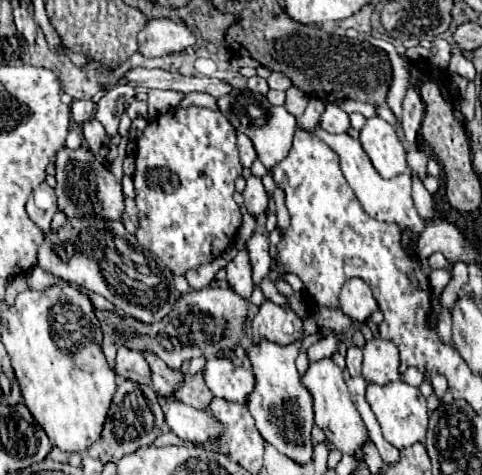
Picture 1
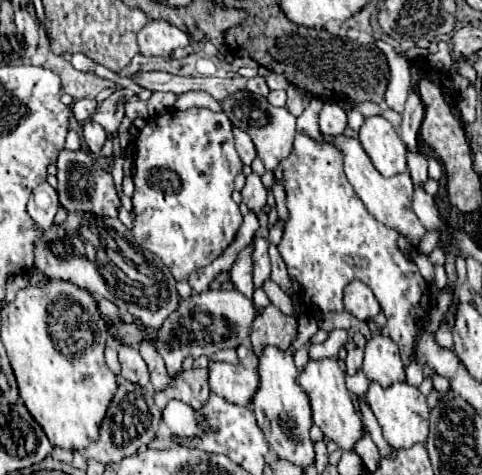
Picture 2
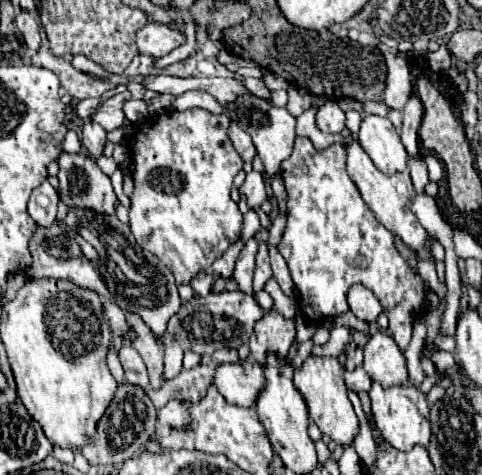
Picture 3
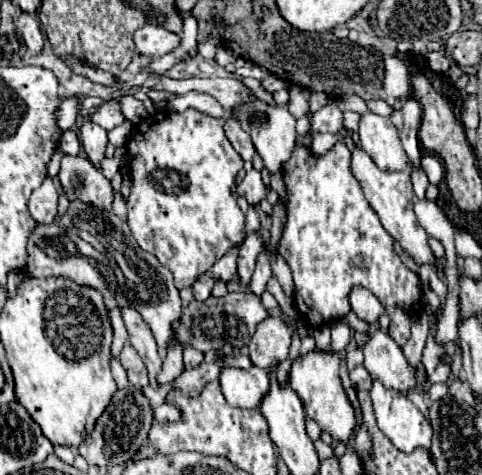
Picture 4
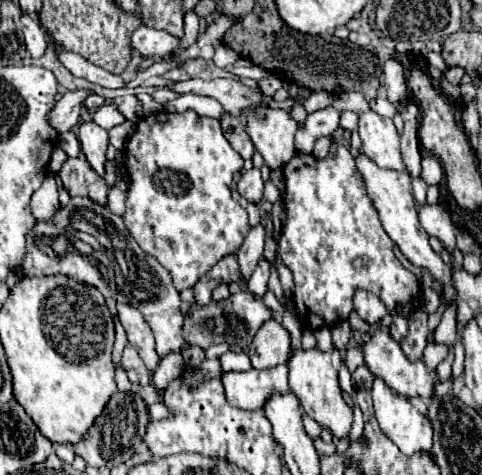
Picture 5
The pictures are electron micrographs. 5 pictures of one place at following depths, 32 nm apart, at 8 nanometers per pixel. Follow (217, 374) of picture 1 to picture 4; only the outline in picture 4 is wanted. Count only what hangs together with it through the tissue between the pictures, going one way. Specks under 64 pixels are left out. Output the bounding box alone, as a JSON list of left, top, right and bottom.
[220,368,268,408]

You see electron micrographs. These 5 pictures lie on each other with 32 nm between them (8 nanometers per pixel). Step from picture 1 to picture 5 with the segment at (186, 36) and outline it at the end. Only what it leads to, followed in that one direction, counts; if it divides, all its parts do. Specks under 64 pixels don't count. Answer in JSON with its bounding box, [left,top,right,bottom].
[132,26,180,56]

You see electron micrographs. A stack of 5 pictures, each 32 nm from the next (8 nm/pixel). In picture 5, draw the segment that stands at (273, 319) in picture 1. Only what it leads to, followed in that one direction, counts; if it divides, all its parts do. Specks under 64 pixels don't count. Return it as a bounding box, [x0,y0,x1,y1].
[248,320,290,368]

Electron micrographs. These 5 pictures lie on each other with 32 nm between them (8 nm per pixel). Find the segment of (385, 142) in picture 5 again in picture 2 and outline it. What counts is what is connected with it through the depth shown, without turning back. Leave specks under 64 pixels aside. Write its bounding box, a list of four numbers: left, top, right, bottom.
[360,118,408,176]

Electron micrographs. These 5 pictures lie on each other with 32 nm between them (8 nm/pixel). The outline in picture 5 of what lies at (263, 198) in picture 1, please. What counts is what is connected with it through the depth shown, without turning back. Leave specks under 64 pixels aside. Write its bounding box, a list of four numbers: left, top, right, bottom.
[238,168,264,204]

